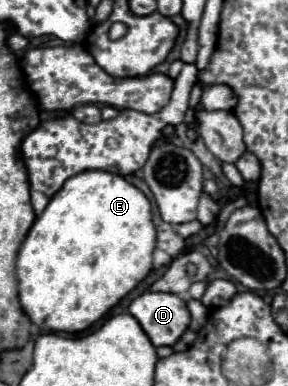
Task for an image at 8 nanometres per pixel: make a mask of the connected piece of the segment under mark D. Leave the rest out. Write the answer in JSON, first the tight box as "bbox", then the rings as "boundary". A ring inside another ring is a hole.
{"bbox":[129,292,189,348],"boundary":[[[145,292],[131,302],[129,314],[137,318],[155,348],[173,346],[189,326],[189,310],[175,294]]]}

